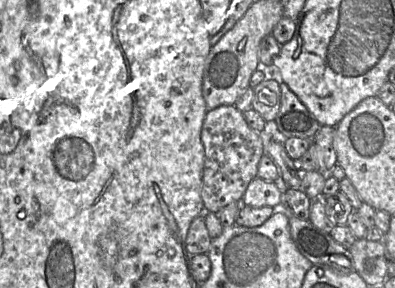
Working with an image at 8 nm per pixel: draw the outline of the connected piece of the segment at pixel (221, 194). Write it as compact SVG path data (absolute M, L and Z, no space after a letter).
M221 105L205 113L201 128L204 167L201 198L204 212L217 213L233 202L241 202L249 183L257 177L259 161L264 154L260 133L246 123L243 112L234 105Z

